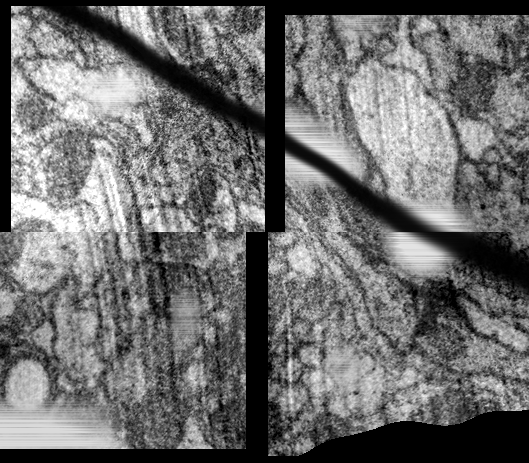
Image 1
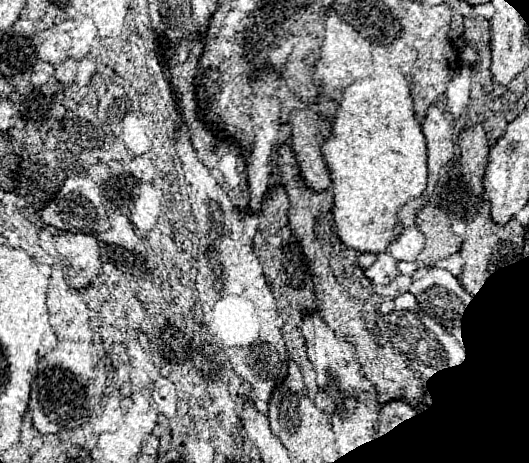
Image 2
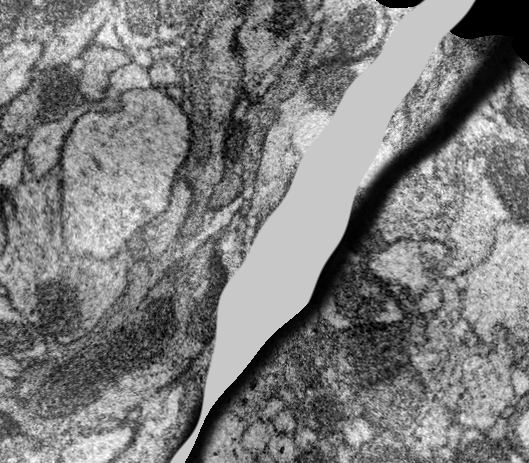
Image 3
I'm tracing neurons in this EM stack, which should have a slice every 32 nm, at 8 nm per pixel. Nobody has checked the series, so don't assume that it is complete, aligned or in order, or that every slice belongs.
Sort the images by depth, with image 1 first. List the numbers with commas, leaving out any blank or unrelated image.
1, 3, 2

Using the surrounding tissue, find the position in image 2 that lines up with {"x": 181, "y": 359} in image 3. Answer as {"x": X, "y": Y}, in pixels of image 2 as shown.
{"x": 211, "y": 42}

